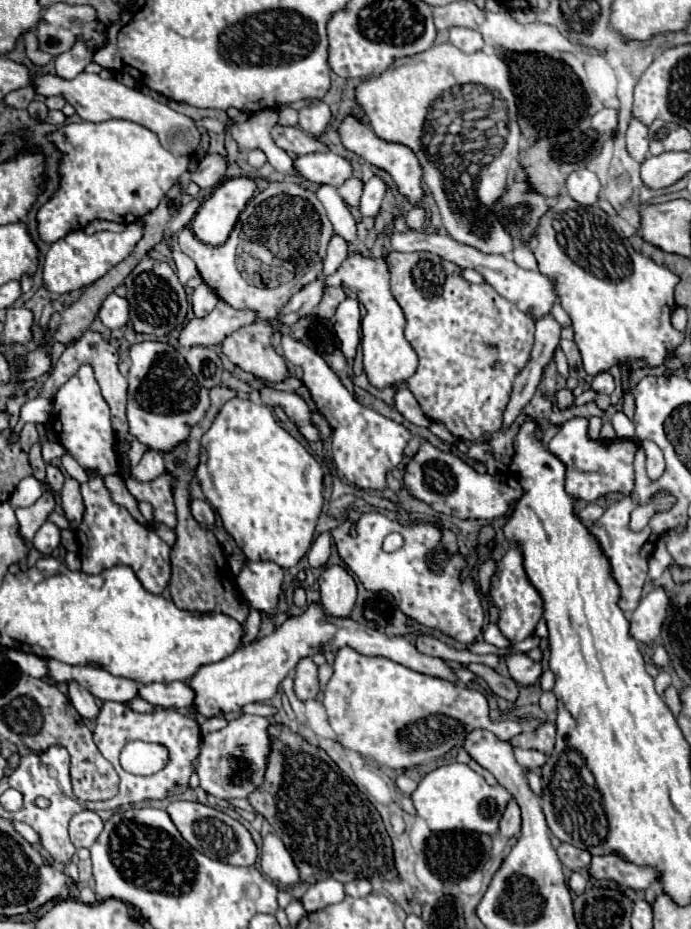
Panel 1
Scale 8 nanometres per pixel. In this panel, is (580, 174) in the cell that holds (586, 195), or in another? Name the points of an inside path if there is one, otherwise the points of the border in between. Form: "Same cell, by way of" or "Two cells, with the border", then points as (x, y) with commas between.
Same cell, by way of (587, 194)

